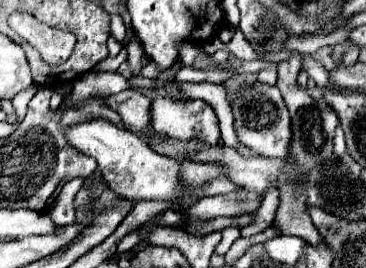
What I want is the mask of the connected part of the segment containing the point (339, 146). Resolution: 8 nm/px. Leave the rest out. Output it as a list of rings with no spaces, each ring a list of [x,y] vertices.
[[[340,123],[336,128],[334,134],[333,145],[334,145],[334,153],[337,155],[337,157],[341,157],[346,152],[344,132],[341,128]]]

